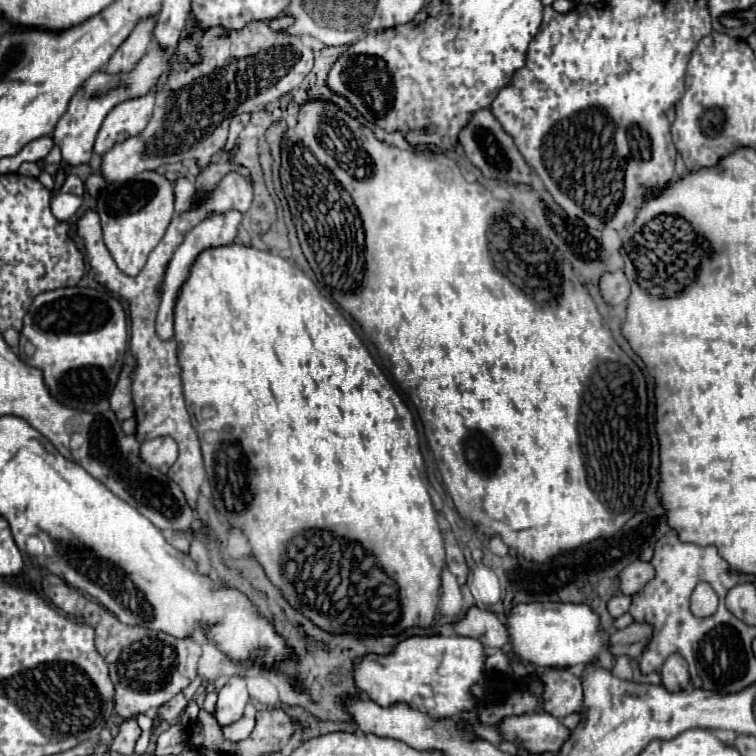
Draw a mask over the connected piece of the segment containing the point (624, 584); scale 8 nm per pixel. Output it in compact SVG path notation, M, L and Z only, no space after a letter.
M636 560L634 564L626 566L620 574L618 574L618 582L620 582L620 592L626 596L632 596L636 592L640 592L654 576L654 568L650 566L650 562L642 562Z

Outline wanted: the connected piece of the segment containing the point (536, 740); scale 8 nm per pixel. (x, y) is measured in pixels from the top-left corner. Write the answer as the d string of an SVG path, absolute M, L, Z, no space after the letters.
M530 712L526 716L510 716L496 728L502 740L526 748L530 754L558 752L568 738L568 730L548 712Z

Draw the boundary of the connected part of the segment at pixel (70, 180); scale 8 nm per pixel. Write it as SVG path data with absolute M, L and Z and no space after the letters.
M70 174L62 186L62 192L68 192L68 194L76 194L76 196L84 196L84 184L78 176Z

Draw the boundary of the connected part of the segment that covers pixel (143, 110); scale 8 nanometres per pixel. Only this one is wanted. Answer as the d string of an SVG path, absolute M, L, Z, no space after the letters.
M154 90L148 96L126 100L118 104L102 122L102 128L96 136L94 152L106 154L114 144L142 132L150 122L154 110Z

